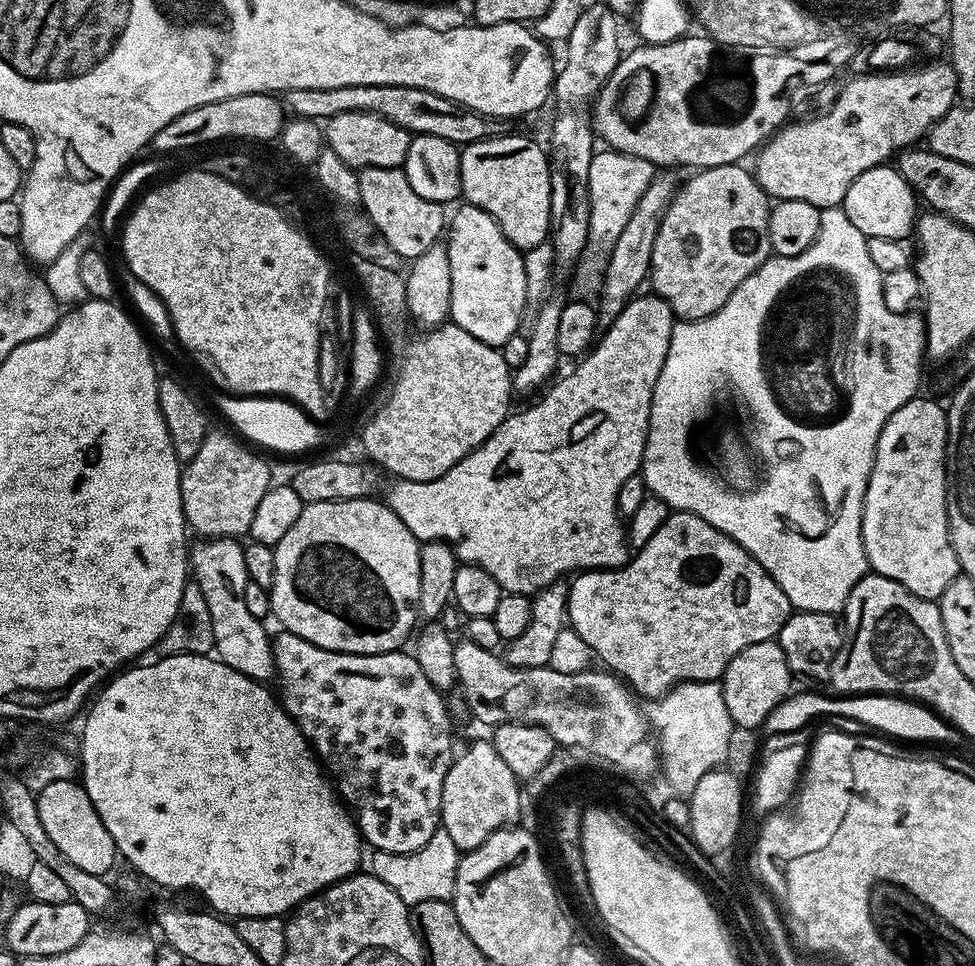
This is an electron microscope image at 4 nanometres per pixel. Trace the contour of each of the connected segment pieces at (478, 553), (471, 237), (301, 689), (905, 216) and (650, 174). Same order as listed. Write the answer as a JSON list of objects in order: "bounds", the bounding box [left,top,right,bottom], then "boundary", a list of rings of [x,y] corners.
[{"bounds":[382,294,674,597],"boundary":[[[640,294],[629,300],[628,305],[622,310],[622,314],[618,314],[618,318],[614,318],[614,322],[603,329],[602,335],[595,341],[594,347],[579,361],[581,364],[573,372],[566,373],[564,377],[561,375],[543,393],[545,396],[537,404],[532,404],[529,408],[522,409],[521,412],[513,411],[495,428],[485,444],[479,444],[470,454],[466,454],[466,458],[462,458],[457,464],[450,466],[450,470],[446,470],[446,474],[426,482],[414,482],[399,478],[391,481],[392,485],[389,486],[388,493],[382,496],[383,503],[387,504],[390,510],[394,510],[394,514],[398,514],[398,518],[402,518],[402,522],[406,522],[406,530],[410,530],[410,534],[414,534],[416,540],[421,542],[440,540],[443,544],[449,544],[456,551],[457,561],[473,564],[486,570],[486,574],[490,574],[490,578],[494,578],[494,582],[498,582],[498,586],[505,593],[513,592],[527,597],[531,597],[533,594],[541,592],[543,588],[549,588],[551,584],[563,581],[573,574],[601,568],[623,568],[628,563],[630,545],[626,535],[626,524],[618,508],[618,492],[623,482],[640,471],[640,463],[644,457],[644,447],[648,437],[654,384],[666,362],[666,354],[670,350],[670,336],[674,323],[672,307],[661,296],[644,295]]]},{"bounds":[446,202,529,348],"boundary":[[[467,202],[460,206],[453,216],[451,213],[446,228],[451,271],[450,320],[462,326],[466,334],[474,334],[478,342],[500,348],[521,331],[520,319],[529,303],[524,257],[486,210]]]},{"bounds":[272,630,454,855],"boundary":[[[287,630],[277,633],[272,652],[276,655],[279,675],[284,675],[279,699],[330,773],[337,793],[354,813],[361,837],[367,843],[369,840],[378,852],[410,855],[421,850],[441,827],[442,782],[454,759],[452,724],[448,721],[450,711],[445,697],[422,674],[415,655],[407,656],[404,650],[359,656],[319,648]]]},{"bounds":[848,164,918,240],"boundary":[[[890,164],[871,167],[851,184],[848,196],[850,200],[858,200],[858,212],[854,210],[848,212],[850,222],[854,223],[868,239],[902,240],[913,235],[918,219],[918,211],[916,212],[918,196],[897,167]]]},{"bounds":[588,151,657,238],"boundary":[[[597,151],[590,162],[588,179],[588,193],[592,203],[591,231],[595,235],[597,232],[600,236],[608,236],[607,238],[622,234],[622,226],[630,222],[630,214],[634,214],[634,206],[638,206],[638,198],[646,194],[646,186],[650,186],[657,171],[657,165],[646,162],[646,158],[638,158],[625,152]]]}]

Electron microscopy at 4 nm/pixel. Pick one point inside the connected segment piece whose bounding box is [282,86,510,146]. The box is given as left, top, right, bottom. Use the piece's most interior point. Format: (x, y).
(421, 112)

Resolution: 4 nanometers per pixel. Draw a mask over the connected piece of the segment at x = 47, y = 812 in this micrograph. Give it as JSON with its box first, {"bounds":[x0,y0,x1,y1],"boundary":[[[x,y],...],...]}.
{"bounds":[36,779,118,877],"boundary":[[[75,779],[51,782],[36,797],[38,818],[42,818],[42,827],[50,834],[50,842],[74,862],[74,866],[86,870],[91,876],[107,877],[112,863],[118,860],[116,843],[110,838],[110,830],[102,826],[102,818],[98,818],[98,810],[94,810],[94,802],[90,802],[90,794],[86,794],[83,783]]]}

